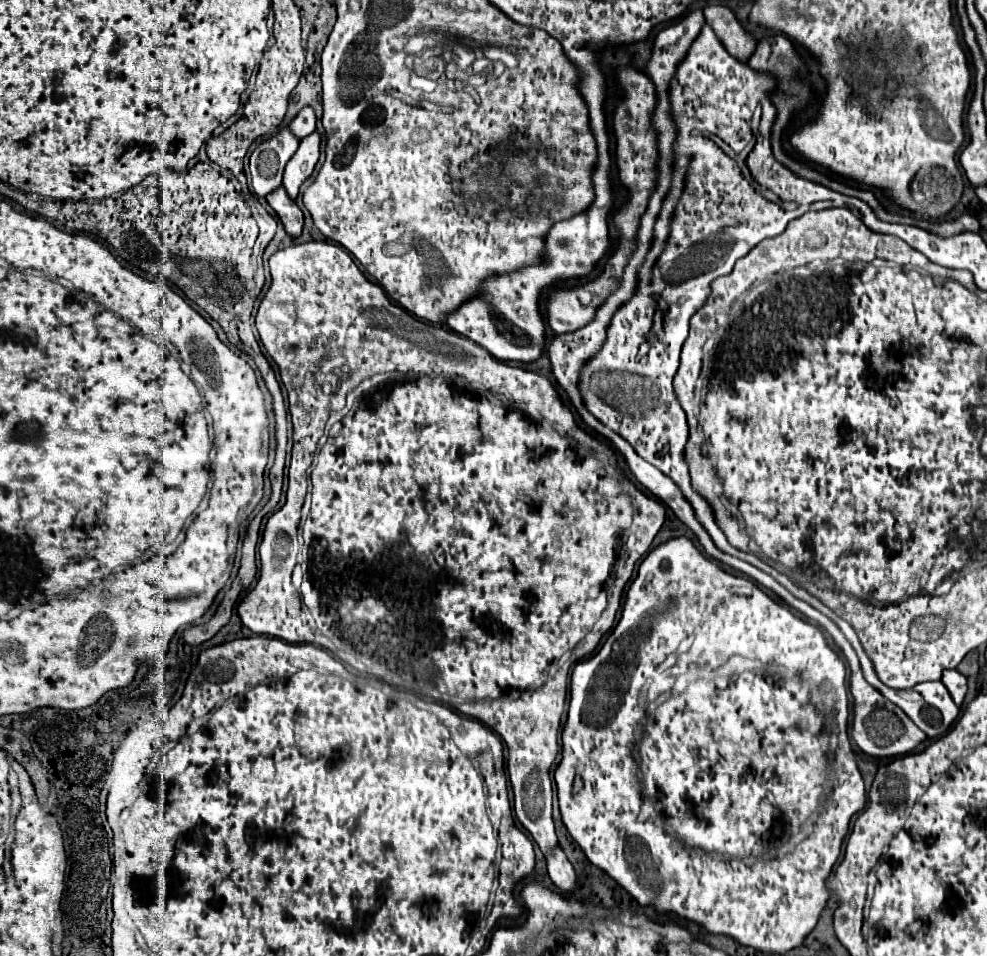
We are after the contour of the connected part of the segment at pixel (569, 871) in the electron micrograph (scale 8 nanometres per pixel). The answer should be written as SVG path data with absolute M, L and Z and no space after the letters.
M555 846L547 856L547 872L549 872L549 878L553 880L553 884L559 888L559 890L567 890L567 892L573 892L577 888L577 876L575 876L575 870L573 866L569 864L569 860L565 858L561 846Z

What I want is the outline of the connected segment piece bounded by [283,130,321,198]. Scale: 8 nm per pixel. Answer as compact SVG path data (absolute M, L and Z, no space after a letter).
M315 130L307 138L301 140L297 154L287 162L283 174L283 186L291 198L297 198L301 184L311 176L321 154L321 134Z

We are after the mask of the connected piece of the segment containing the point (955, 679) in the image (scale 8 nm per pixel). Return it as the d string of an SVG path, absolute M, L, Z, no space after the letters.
M945 670L941 682L949 690L949 694L957 702L957 706L961 706L961 702L965 698L965 692L967 692L967 680L965 680L965 676L959 674L957 670Z

